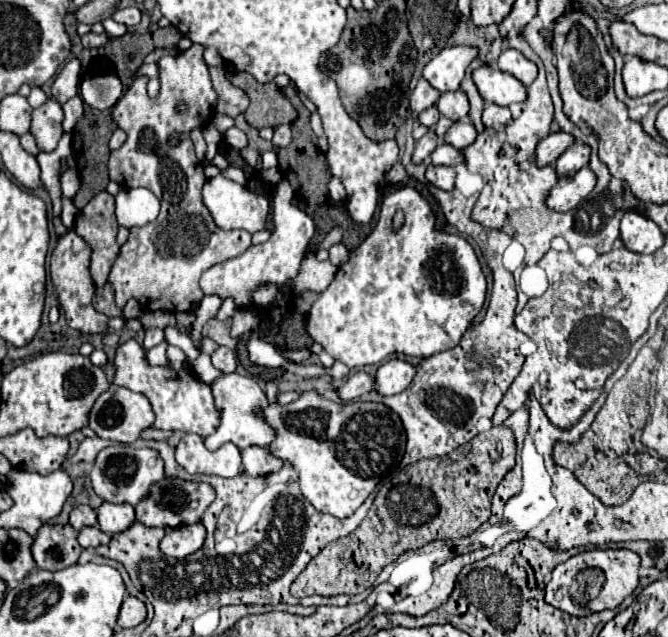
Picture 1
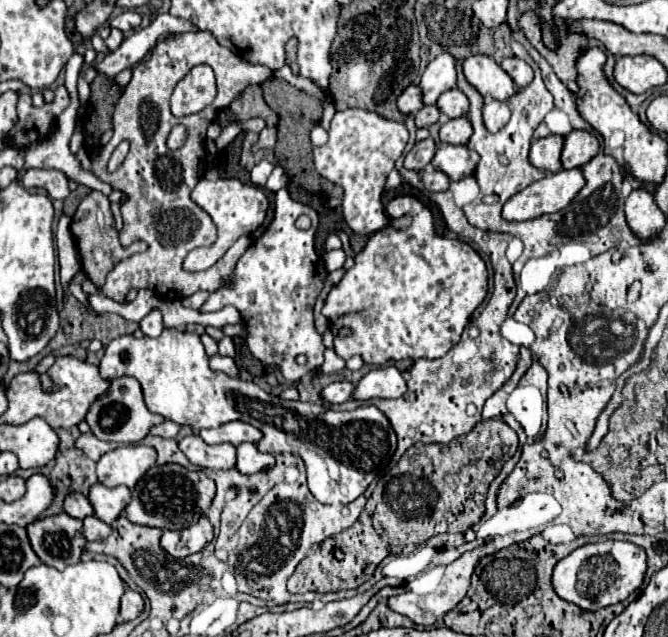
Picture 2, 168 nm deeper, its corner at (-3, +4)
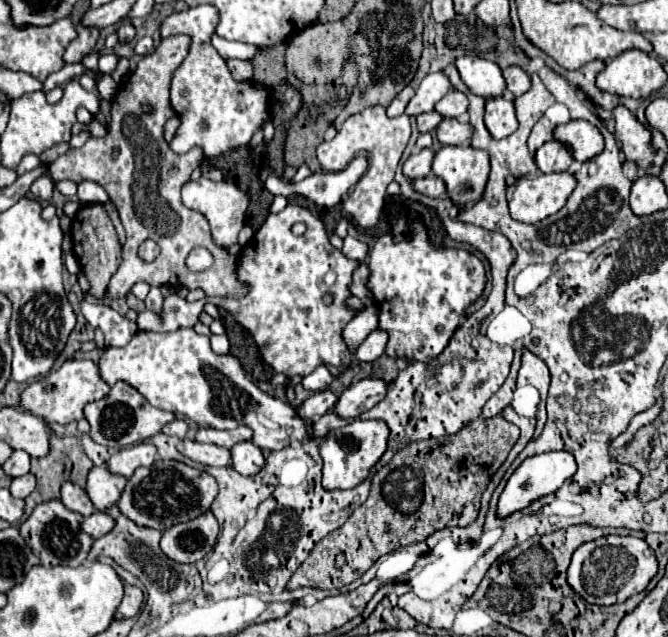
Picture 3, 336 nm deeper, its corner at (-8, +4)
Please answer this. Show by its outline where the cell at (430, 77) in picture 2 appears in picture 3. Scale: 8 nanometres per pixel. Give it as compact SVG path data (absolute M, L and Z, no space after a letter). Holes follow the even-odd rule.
M432 72L422 82L416 94L410 98L404 114L418 116L422 112L432 112L434 104L450 90L450 82L444 76L444 72Z

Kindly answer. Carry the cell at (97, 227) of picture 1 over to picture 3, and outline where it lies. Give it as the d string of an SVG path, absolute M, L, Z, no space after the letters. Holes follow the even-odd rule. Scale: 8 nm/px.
M86 204L78 210L76 220L72 220L72 238L74 238L74 254L78 256L78 262L82 266L82 272L90 284L90 294L94 298L104 298L110 276L118 270L122 262L122 250L118 244L118 236L114 230L112 220L108 218L108 212L100 204Z

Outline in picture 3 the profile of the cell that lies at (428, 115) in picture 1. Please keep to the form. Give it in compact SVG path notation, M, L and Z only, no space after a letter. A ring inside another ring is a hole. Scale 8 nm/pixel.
M426 112L426 114L416 116L416 124L418 124L420 134L434 130L434 128L440 124L440 120L442 120L442 116L440 116L438 112Z

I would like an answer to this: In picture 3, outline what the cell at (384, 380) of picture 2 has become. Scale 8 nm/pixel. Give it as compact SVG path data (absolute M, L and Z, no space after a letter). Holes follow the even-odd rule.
M364 378L358 384L352 384L350 388L342 390L332 412L340 418L356 418L362 412L376 406L380 400L384 400L386 392L388 392L388 384L384 380Z

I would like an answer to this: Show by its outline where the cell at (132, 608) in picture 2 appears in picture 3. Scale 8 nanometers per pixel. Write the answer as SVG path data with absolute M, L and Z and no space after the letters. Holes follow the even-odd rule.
M126 584L124 586L124 598L122 598L120 606L118 606L118 614L122 618L130 618L130 616L138 614L140 606L142 606L142 590L136 588L136 586Z

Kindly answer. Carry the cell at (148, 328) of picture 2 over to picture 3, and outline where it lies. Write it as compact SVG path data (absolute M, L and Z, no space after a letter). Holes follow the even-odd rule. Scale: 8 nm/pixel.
M152 286L150 292L148 292L148 296L146 296L146 300L144 300L144 304L146 304L148 310L158 312L158 310L162 308L162 300L164 300L164 296L162 296L160 288L158 288L158 286Z

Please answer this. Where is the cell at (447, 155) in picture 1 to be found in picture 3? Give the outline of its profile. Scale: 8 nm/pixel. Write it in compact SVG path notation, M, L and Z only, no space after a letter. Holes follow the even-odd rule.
M468 144L442 146L434 156L432 174L444 180L446 196L452 200L452 204L458 206L460 210L464 210L464 208L470 208L472 204L476 204L476 200L482 198L486 182L488 182L488 174L490 174L490 158L484 150L476 150Z

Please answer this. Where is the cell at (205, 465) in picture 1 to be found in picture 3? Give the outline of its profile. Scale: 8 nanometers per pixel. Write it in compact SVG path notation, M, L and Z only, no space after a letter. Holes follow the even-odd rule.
M184 438L178 442L178 452L194 462L208 464L208 466L228 466L230 464L230 450L216 446L216 444L200 444L200 442Z

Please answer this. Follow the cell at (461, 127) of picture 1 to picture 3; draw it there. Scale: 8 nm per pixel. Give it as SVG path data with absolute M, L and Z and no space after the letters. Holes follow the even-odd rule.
M444 118L436 128L436 138L440 140L440 144L448 144L448 146L468 144L470 136L472 136L472 126L456 118Z

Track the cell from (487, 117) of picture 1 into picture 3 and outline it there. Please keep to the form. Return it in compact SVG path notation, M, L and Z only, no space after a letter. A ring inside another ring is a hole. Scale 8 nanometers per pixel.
M508 96L488 98L486 100L486 112L484 112L484 124L492 138L506 138L518 128L518 120L514 114L514 102Z

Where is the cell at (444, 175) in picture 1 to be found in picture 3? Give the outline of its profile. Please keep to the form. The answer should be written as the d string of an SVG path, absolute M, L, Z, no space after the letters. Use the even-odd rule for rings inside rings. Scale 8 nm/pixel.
M426 176L422 180L414 180L412 182L412 188L424 196L430 196L430 198L440 198L444 196L446 188L444 188L444 182L436 176Z

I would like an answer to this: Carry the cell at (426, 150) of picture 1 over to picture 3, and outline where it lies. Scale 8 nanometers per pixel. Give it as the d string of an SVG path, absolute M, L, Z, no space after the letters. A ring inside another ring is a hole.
M430 148L412 152L412 156L404 162L404 176L410 178L410 180L426 178L430 174L432 160L434 160L434 152Z

